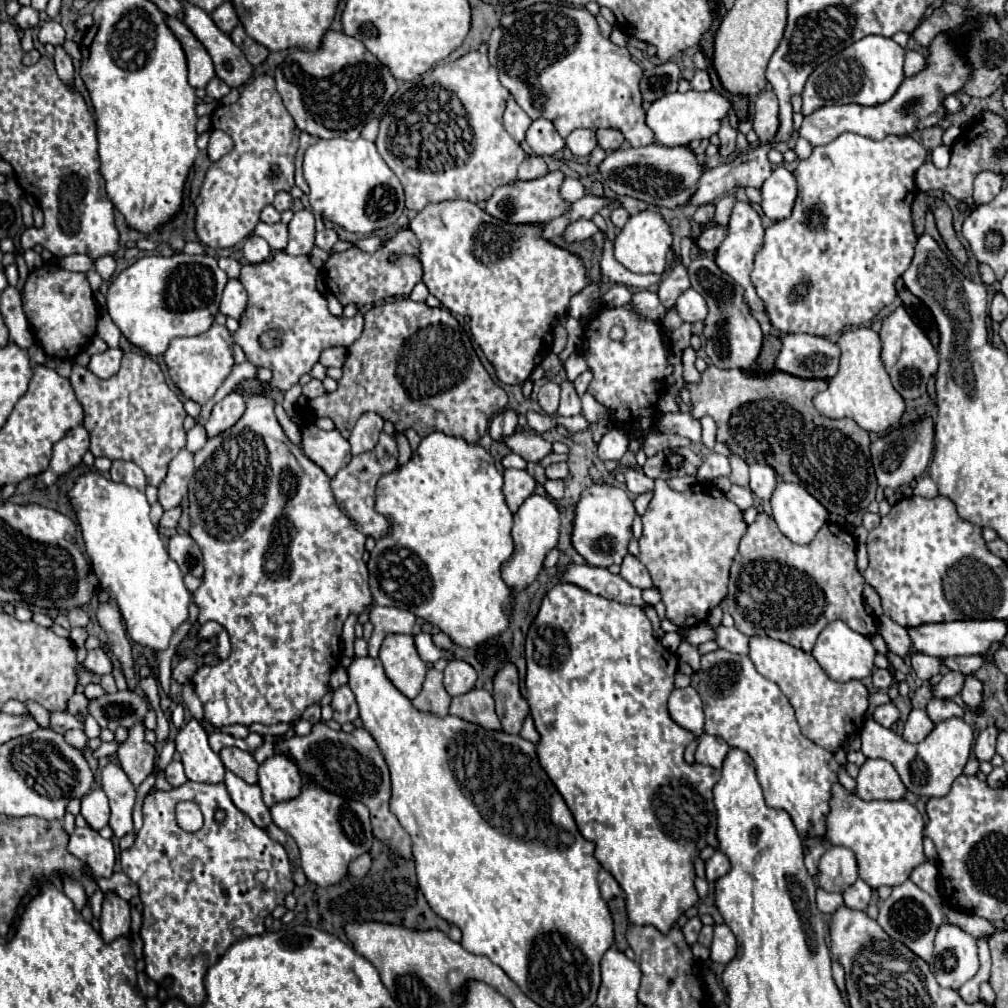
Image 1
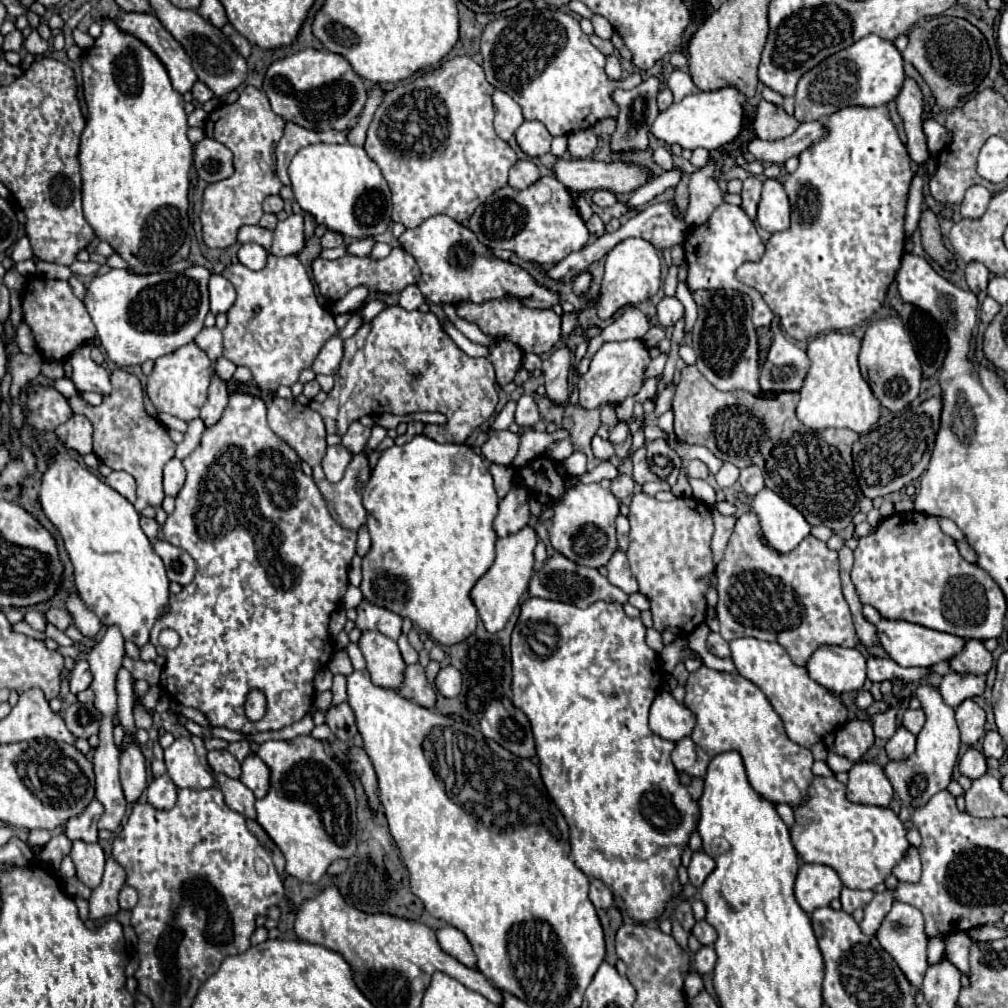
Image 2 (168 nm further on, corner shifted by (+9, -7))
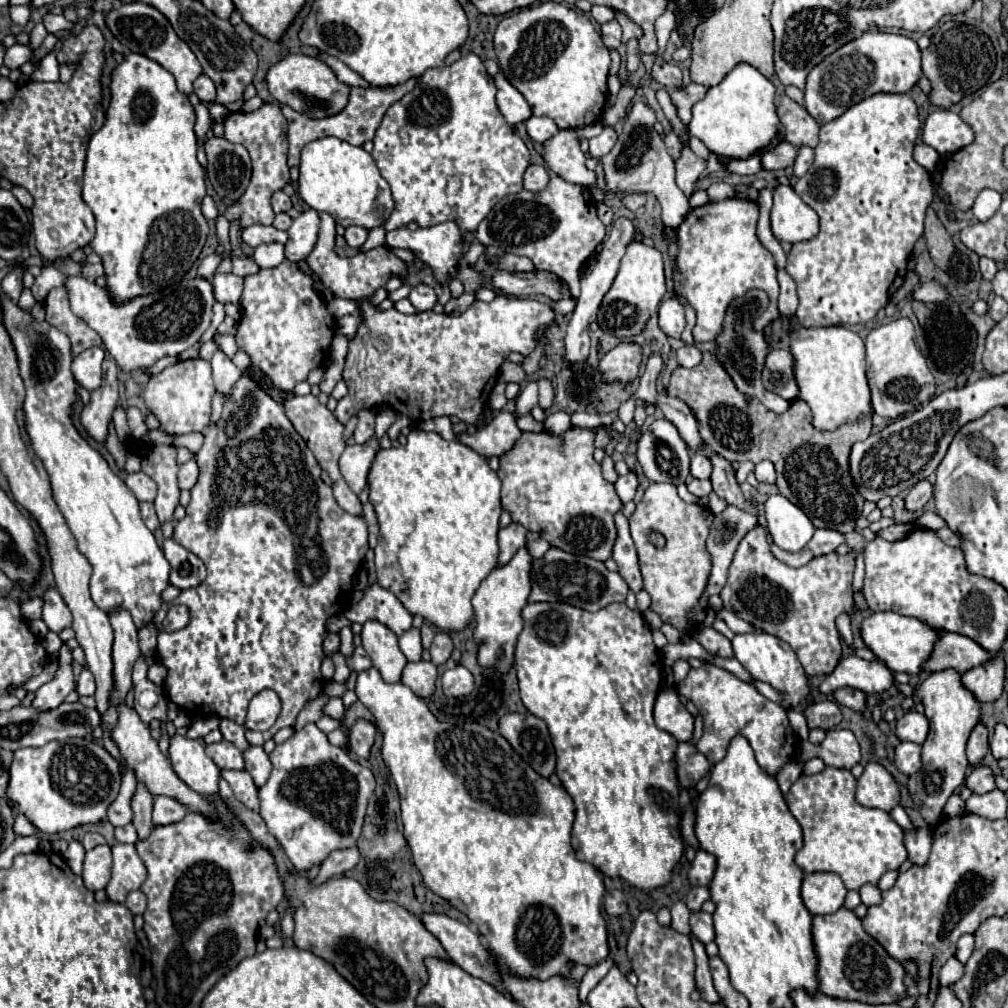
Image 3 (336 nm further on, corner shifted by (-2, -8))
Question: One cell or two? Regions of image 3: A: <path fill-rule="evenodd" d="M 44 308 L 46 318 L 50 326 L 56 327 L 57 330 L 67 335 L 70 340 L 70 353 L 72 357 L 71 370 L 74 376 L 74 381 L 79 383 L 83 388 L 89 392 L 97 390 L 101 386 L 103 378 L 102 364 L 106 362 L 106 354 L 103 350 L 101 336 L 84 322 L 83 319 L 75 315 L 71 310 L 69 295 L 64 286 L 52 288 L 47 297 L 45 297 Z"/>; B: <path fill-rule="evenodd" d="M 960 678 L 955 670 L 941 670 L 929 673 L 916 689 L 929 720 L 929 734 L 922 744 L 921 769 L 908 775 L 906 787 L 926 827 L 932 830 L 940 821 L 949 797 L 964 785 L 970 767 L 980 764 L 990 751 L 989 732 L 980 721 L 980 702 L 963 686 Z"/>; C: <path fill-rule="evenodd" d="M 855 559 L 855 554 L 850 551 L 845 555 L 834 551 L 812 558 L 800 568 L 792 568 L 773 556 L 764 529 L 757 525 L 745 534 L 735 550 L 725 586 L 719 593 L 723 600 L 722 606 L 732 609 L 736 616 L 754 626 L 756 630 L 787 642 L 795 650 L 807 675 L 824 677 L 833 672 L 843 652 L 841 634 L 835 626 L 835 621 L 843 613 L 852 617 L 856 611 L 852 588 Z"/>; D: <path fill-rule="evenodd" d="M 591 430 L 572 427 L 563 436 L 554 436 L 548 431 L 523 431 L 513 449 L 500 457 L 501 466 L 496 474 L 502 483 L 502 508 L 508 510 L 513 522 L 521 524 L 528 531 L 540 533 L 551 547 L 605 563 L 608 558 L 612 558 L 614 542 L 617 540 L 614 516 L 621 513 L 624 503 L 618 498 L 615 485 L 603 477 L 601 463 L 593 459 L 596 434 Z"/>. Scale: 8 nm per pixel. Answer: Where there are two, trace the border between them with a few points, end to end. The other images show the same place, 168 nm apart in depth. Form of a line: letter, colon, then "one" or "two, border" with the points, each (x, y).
A: two, border (102, 347), (94, 345), (72, 357)
B: two, border (980, 721), (970, 731), (966, 742), (965, 754), (970, 766)
C: one
D: one

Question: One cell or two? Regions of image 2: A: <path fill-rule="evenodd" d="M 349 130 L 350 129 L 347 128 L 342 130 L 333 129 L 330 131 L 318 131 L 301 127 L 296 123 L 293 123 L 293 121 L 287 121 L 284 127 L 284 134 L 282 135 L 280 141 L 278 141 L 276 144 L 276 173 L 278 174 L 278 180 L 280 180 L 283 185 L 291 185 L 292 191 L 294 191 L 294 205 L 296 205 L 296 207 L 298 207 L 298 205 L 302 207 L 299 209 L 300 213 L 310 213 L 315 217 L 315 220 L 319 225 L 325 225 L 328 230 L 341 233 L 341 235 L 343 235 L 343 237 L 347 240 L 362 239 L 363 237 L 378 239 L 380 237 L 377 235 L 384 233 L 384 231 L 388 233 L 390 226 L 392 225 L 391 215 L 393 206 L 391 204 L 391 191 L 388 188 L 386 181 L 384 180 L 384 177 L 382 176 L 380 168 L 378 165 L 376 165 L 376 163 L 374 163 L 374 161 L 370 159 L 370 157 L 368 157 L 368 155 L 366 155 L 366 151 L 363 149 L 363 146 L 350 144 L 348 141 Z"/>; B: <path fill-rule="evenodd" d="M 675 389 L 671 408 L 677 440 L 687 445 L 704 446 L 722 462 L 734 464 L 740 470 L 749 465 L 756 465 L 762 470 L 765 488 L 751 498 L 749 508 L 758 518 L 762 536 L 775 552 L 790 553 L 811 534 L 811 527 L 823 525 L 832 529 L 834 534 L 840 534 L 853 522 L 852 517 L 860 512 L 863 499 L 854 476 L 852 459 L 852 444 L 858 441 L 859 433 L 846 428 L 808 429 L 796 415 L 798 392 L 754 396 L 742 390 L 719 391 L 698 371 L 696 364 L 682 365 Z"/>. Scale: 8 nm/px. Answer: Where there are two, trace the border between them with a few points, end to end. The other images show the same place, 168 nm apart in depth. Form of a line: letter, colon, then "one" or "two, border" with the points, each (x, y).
A: two, border (349, 142), (316, 142), (302, 146), (293, 155), (286, 169), (291, 184)
B: two, border (765, 488), (773, 490), (787, 500), (811, 526)

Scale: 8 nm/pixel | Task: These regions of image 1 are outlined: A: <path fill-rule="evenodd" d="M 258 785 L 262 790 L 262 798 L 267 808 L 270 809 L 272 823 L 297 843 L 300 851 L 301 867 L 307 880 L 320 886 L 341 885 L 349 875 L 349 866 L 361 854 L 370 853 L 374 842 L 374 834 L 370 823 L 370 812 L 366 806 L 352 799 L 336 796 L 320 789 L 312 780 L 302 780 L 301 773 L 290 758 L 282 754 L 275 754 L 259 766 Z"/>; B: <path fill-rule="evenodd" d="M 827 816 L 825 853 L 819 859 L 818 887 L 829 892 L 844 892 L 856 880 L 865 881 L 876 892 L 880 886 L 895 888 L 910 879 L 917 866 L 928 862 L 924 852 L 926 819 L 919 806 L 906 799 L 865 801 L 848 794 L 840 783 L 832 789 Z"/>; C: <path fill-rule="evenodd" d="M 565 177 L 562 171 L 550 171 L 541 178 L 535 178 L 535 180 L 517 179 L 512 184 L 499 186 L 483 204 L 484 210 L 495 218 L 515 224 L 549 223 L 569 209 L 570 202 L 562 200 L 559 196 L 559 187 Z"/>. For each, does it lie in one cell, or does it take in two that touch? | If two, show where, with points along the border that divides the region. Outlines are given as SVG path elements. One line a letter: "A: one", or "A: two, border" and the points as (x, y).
A: two, border (304, 781), (301, 784), (300, 792), (295, 797), (285, 801), (277, 801), (269, 808)
B: two, border (827, 845), (845, 845), (854, 854), (859, 878)
C: one

